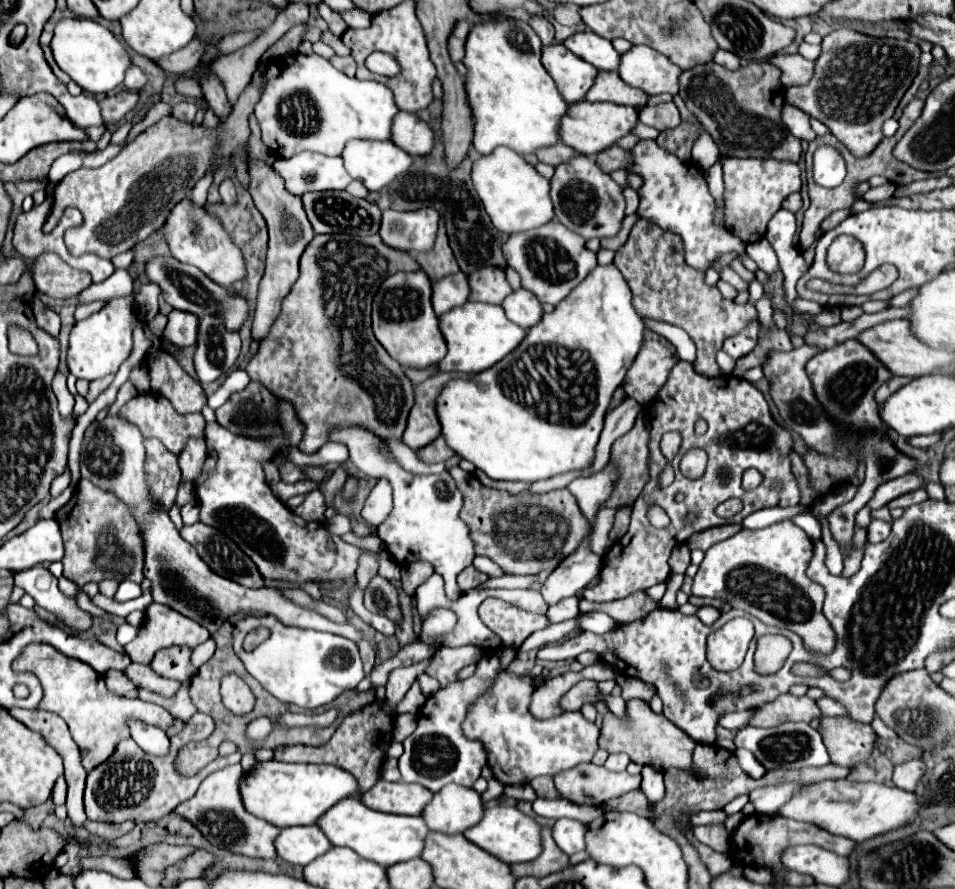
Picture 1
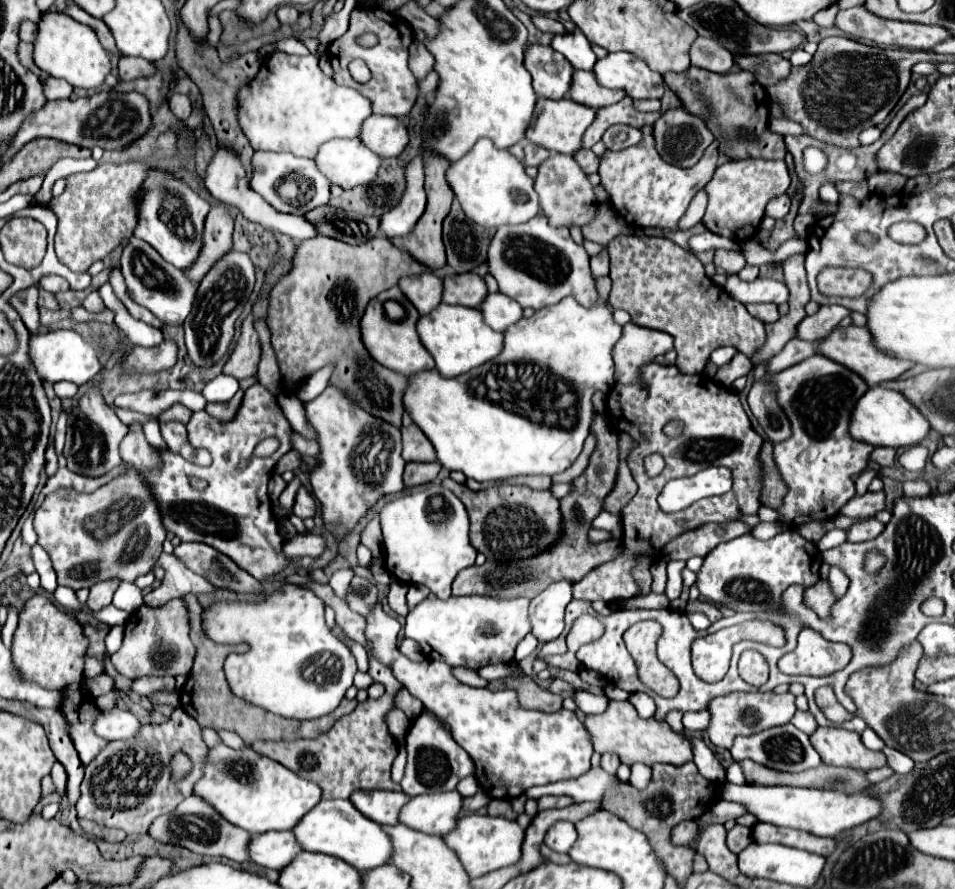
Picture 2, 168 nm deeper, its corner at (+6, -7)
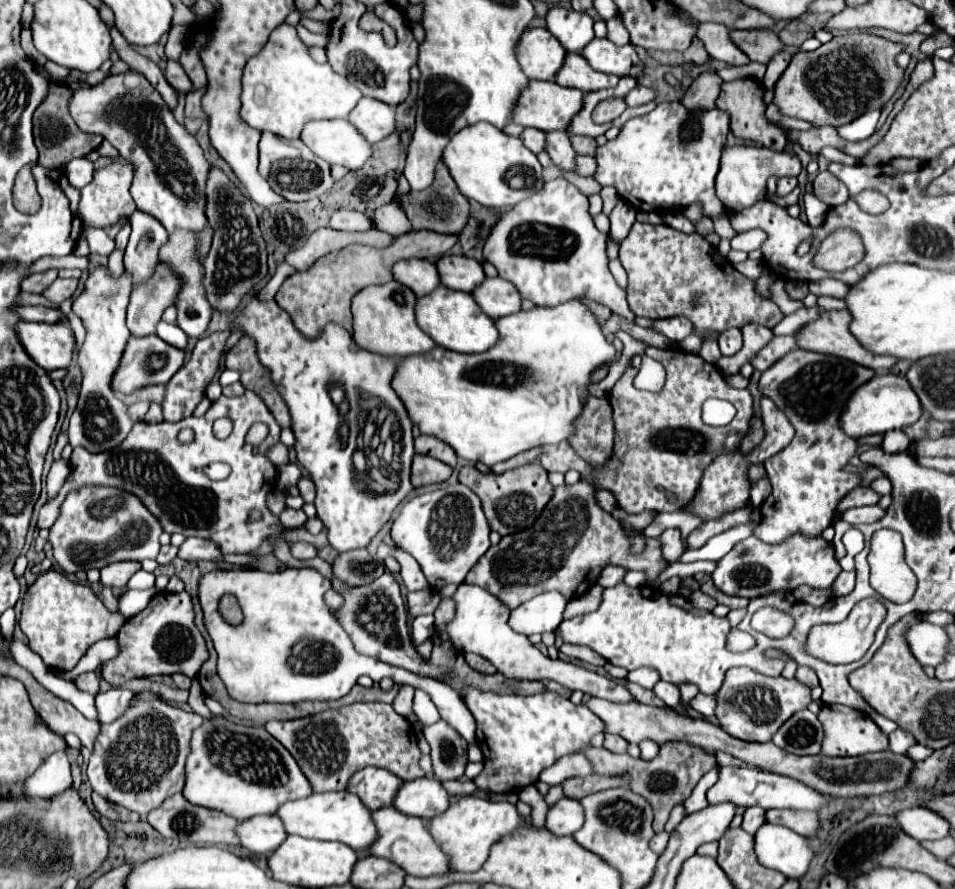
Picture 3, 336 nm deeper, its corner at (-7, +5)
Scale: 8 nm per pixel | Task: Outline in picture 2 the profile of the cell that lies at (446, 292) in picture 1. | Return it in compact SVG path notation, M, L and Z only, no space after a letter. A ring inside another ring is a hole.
M422 273L408 279L400 279L398 285L402 287L404 295L408 295L408 299L414 303L414 307L420 311L420 315L428 315L442 303L444 283L434 273Z

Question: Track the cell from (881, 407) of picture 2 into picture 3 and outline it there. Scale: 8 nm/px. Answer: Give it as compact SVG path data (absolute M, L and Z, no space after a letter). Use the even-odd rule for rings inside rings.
M893 373L887 375L875 375L859 391L853 391L849 401L845 403L839 427L849 437L863 437L863 435L883 435L891 429L903 429L911 423L915 423L921 417L921 403L915 391L911 389L909 381L905 377L897 377Z

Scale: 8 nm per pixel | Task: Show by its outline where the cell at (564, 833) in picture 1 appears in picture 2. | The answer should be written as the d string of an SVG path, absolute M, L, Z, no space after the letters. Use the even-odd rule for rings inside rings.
M560 821L560 823L554 823L548 833L546 833L546 839L544 843L552 849L552 851L558 851L558 853L568 853L572 849L572 845L576 843L576 827L570 823L570 821Z

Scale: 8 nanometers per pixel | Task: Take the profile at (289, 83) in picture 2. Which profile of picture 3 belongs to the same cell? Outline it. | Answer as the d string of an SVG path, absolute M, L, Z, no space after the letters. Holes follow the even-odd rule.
M283 23L271 33L265 49L251 57L243 69L241 119L259 131L295 139L309 121L347 119L361 97L361 91L349 79L337 75L329 65L315 63L307 53L307 45L297 37L295 27Z

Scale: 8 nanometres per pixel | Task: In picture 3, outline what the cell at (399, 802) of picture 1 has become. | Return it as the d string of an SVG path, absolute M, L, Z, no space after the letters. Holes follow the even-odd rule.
M365 767L363 771L357 771L353 779L349 779L345 791L355 793L367 809L375 811L381 807L389 807L393 803L393 795L397 793L399 781L401 779L397 779L389 771Z

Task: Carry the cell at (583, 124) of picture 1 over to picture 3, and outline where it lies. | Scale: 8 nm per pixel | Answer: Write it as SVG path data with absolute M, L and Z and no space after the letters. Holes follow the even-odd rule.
M531 79L515 101L511 121L519 123L523 127L535 127L535 129L541 129L541 131L565 129L569 125L569 119L573 119L573 115L579 111L581 99L583 99L583 93L579 89L561 87L555 81Z

